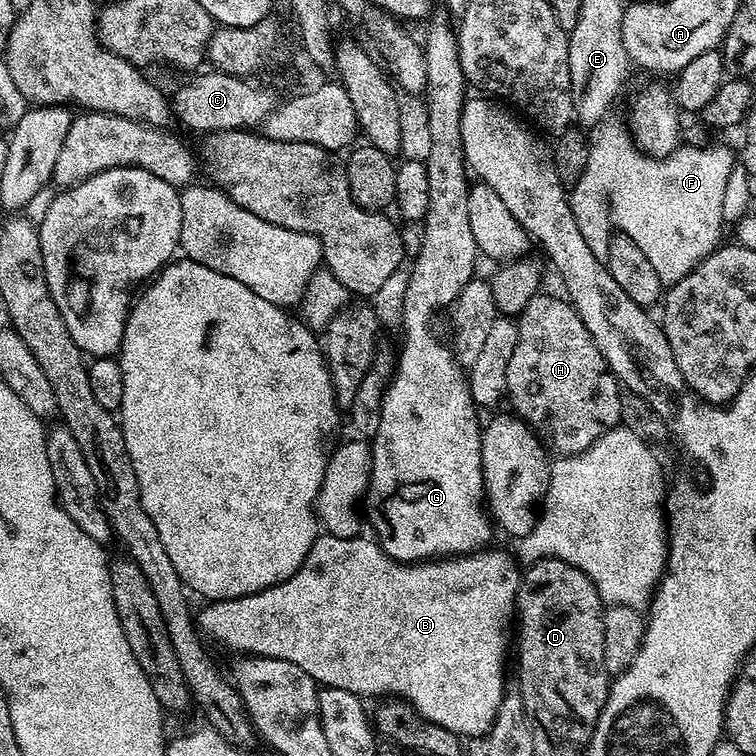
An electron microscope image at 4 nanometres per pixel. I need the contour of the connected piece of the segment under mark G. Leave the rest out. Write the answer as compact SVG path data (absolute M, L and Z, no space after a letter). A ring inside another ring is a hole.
M436 10L427 17L426 23L423 25L424 36L422 35L422 47L424 49L424 57L426 58L426 86L422 93L424 104L428 107L428 156L426 155L426 179L430 182L430 202L428 209L422 221L424 227L424 237L420 240L420 249L416 252L416 261L410 265L409 286L406 288L406 296L402 315L402 323L404 322L404 341L398 347L398 355L395 357L395 372L388 383L385 390L384 401L381 406L381 422L379 423L378 432L375 437L370 440L372 447L372 469L370 470L368 493L366 497L366 520L376 533L374 539L387 556L394 558L400 564L415 564L425 560L434 560L437 558L447 558L450 556L463 556L470 552L481 551L493 543L492 530L494 531L493 521L490 519L489 510L486 507L485 490L482 470L482 420L480 422L481 413L478 411L478 405L474 397L470 394L470 386L465 369L460 367L456 361L453 349L448 348L440 341L438 333L432 329L432 323L436 320L436 315L445 308L451 309L456 304L458 294L462 290L462 286L466 286L474 278L472 272L476 268L476 256L478 257L478 249L474 242L474 233L470 231L470 217L468 216L468 189L470 187L470 169L464 163L464 150L462 148L462 110L466 99L466 81L462 74L462 62L458 58L458 42L456 41L457 29L454 27L453 21L448 13L444 10Z

